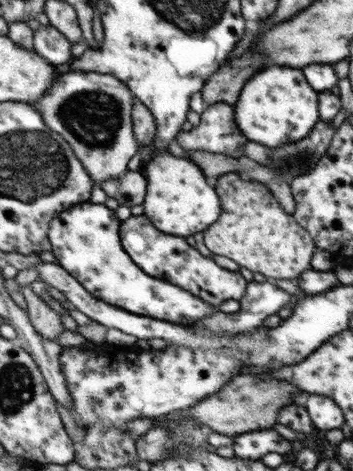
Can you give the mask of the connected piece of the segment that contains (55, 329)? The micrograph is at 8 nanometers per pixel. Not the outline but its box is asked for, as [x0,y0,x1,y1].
[20,284,65,342]

